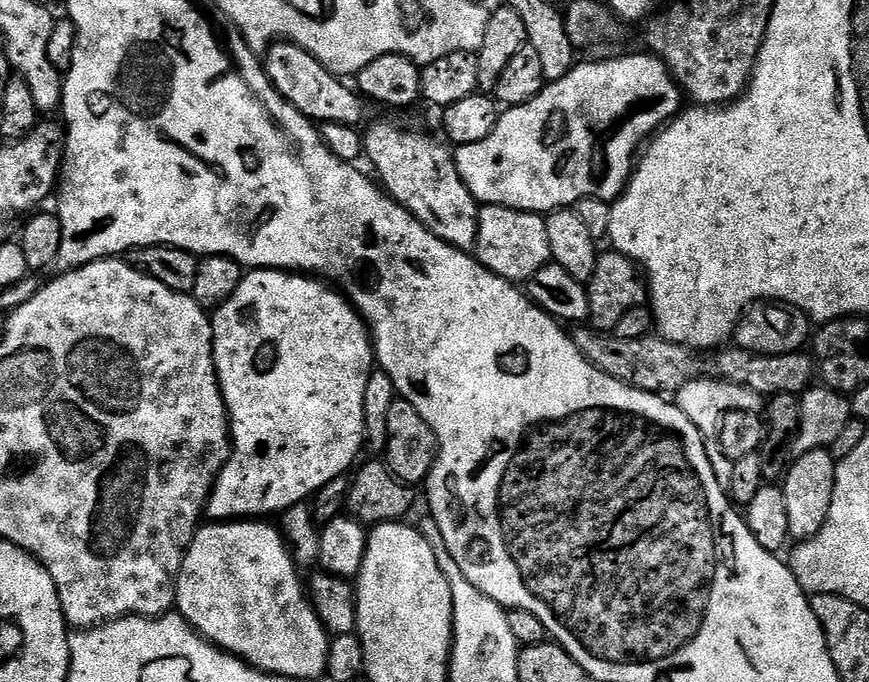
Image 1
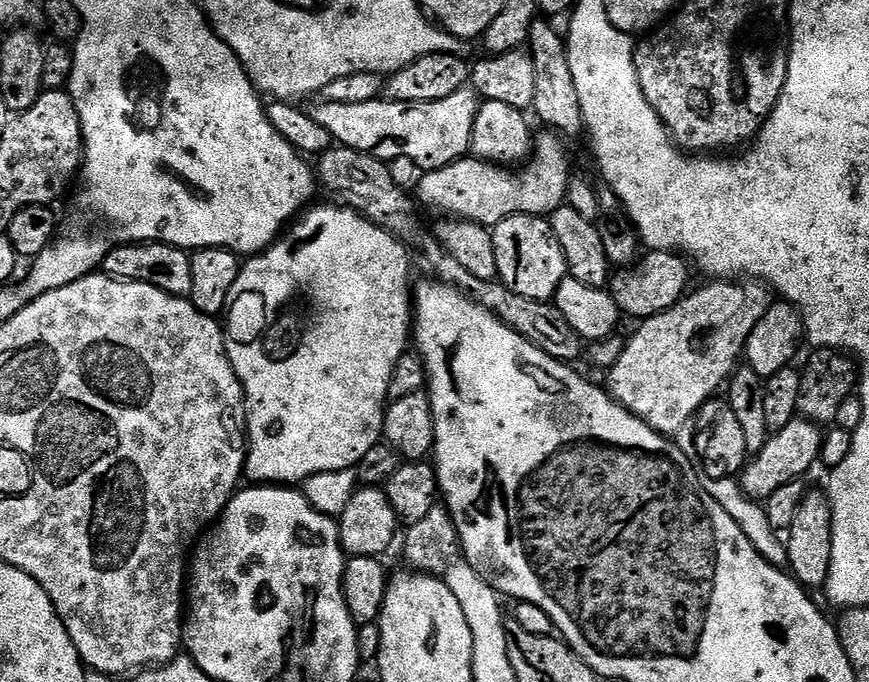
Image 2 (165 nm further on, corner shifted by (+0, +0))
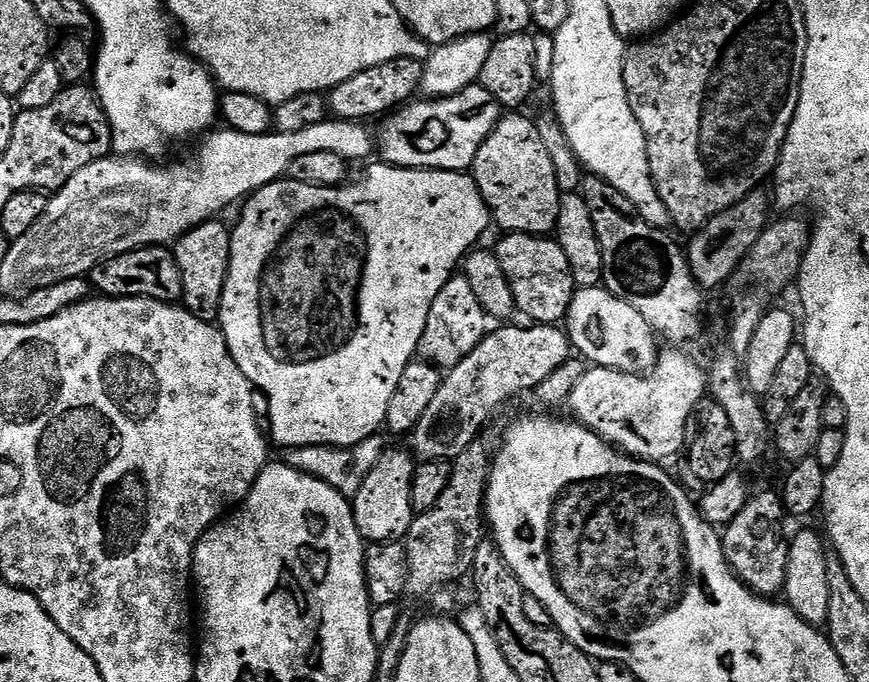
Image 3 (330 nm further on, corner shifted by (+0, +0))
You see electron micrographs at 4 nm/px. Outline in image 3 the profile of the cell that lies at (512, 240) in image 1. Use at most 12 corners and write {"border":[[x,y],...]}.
{"border":[[509,232],[494,255],[519,315],[559,325],[574,291],[548,236]]}

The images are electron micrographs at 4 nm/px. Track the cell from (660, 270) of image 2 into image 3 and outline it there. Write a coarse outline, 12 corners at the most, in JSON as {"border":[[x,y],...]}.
{"border":[[754,191],[691,233],[686,259],[701,289],[739,271],[770,223]]}

